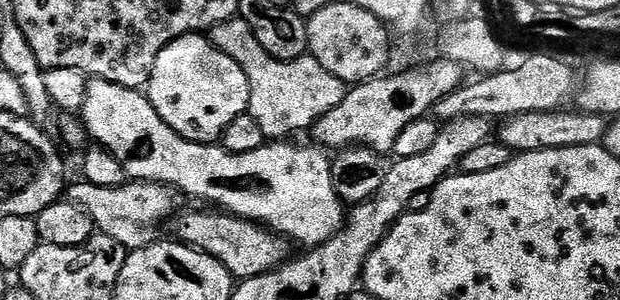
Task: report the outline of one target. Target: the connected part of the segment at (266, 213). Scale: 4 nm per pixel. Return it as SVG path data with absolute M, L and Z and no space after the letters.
M101 77L89 80L78 117L85 134L123 162L124 176L132 181L169 185L185 198L197 197L233 217L262 223L303 247L328 241L344 223L346 206L334 191L332 162L315 144L288 145L292 143L280 139L254 151L231 153L220 143L188 141L162 123L141 90L127 89Z

